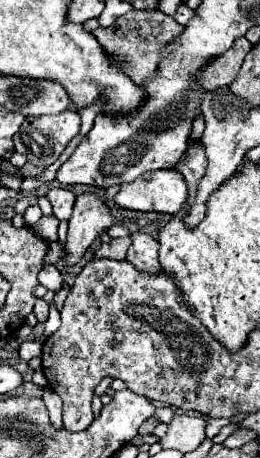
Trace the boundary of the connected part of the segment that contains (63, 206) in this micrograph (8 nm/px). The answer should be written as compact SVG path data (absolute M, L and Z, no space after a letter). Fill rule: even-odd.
M49 189L45 197L53 205L53 215L59 221L69 221L71 209L73 209L73 203L75 203L75 195L67 189Z

